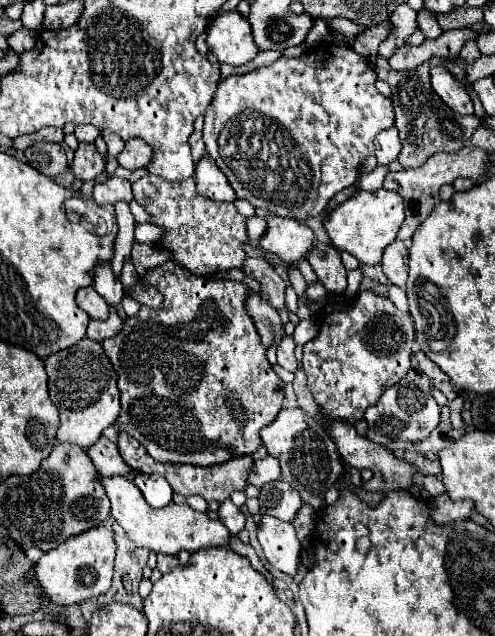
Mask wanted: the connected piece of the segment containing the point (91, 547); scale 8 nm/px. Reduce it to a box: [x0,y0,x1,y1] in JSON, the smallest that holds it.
[36,526,116,606]

